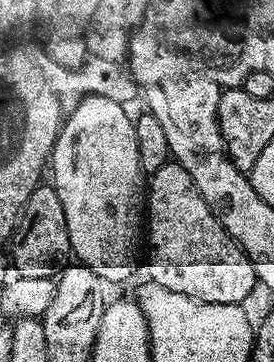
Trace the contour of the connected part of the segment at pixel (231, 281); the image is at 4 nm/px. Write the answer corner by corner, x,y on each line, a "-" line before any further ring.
173,161
160,165
160,169
149,176
144,191
144,243
145,246
146,243
150,246
149,278
164,289
172,289
172,293
184,293
205,303
242,305
247,302
245,299
253,293
258,283
252,261
222,228
222,222
214,214
214,208
206,204
204,197
200,197
192,177
188,177
185,169

